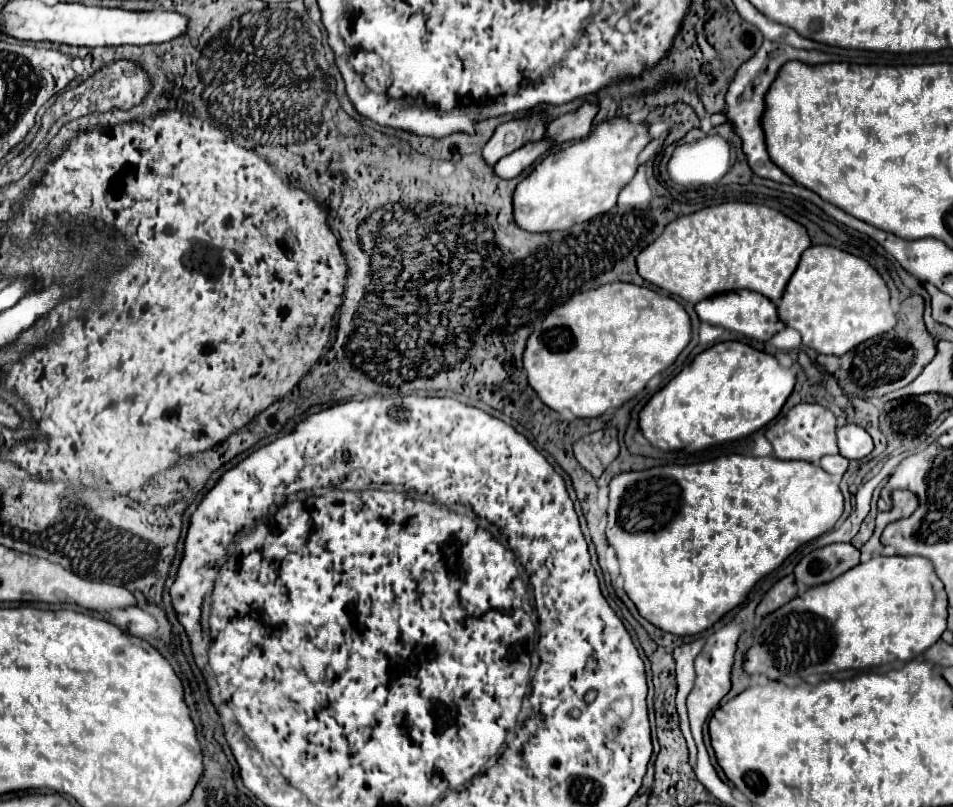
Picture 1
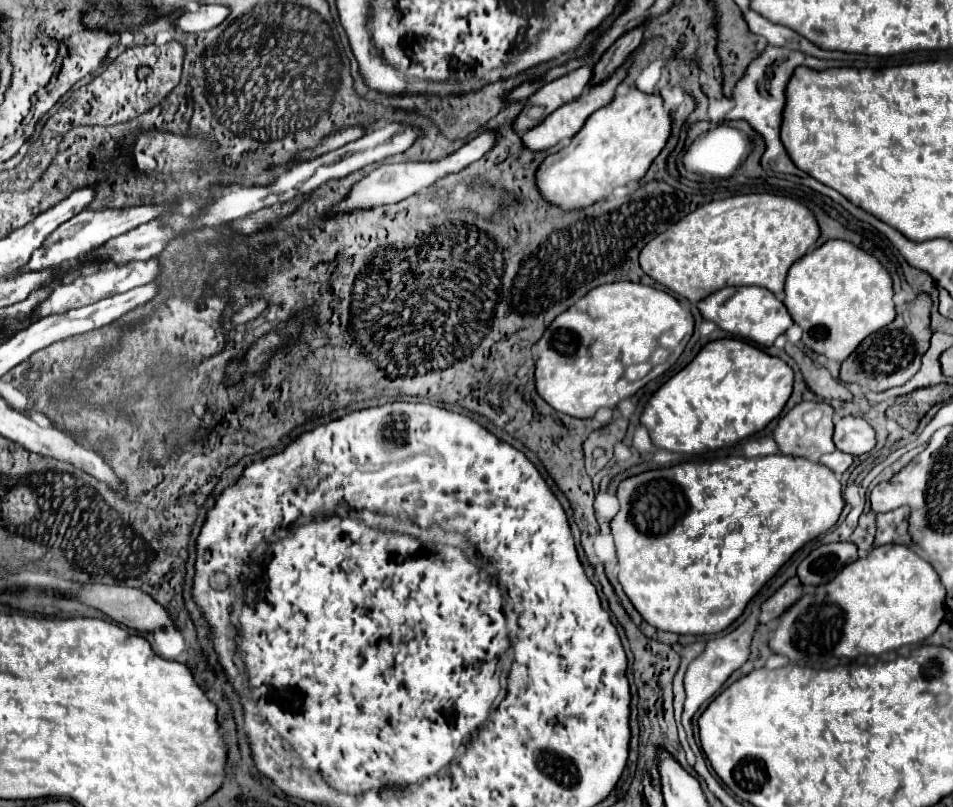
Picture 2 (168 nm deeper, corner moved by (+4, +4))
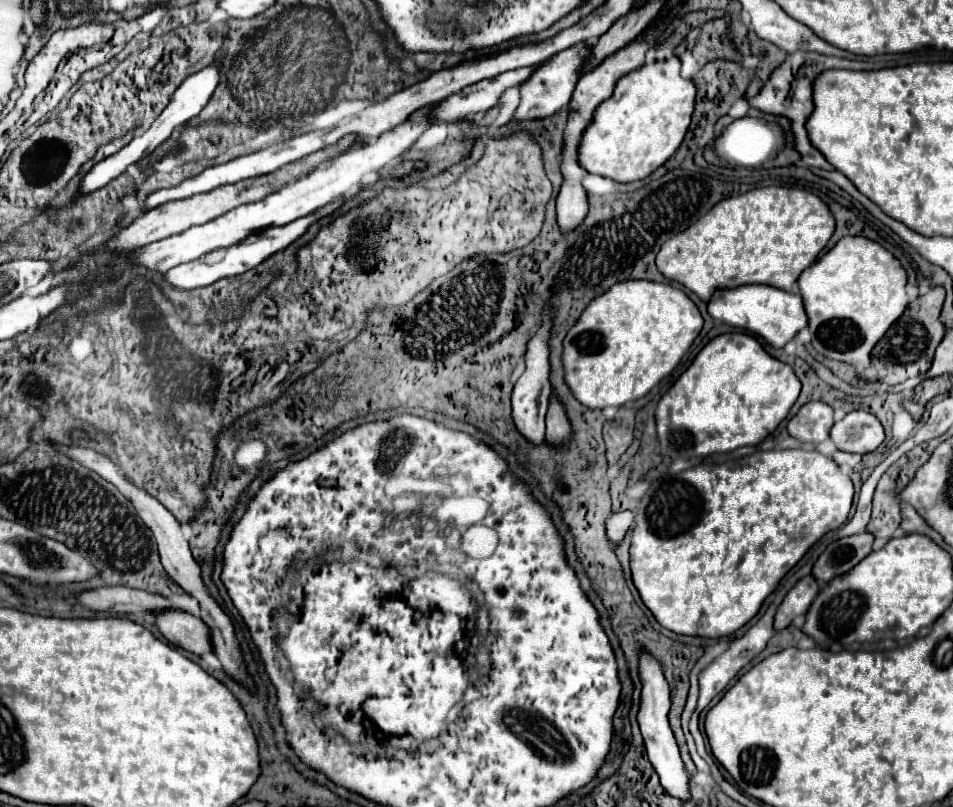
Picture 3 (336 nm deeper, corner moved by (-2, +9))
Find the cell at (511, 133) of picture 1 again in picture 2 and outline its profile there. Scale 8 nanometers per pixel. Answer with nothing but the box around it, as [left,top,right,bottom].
[515,66,593,132]

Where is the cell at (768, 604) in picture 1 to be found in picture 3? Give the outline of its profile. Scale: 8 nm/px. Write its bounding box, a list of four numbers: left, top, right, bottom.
[775,575,819,629]

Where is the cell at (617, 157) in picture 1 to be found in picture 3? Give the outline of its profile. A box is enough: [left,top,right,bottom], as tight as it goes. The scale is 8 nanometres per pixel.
[577,57,695,183]

